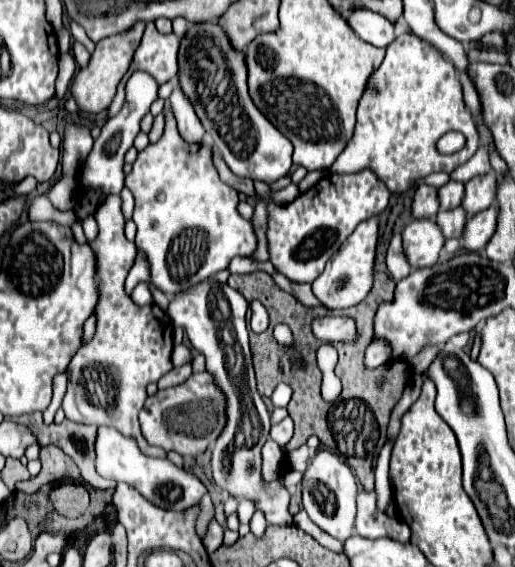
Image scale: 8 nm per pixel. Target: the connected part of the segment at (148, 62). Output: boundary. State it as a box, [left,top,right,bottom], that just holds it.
[129,22,179,84]

